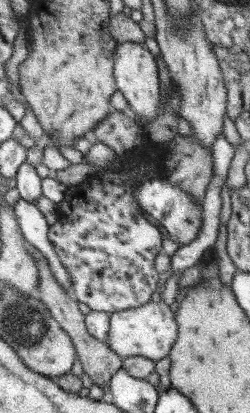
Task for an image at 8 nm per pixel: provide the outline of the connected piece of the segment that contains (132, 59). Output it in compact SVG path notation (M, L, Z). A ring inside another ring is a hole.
M126 42L118 45L115 51L115 78L117 89L122 91L129 101L130 112L136 113L136 120L140 124L140 118L145 119L147 125L160 115L161 91L160 91L160 71L156 65L156 57L150 54L144 44L136 42Z

